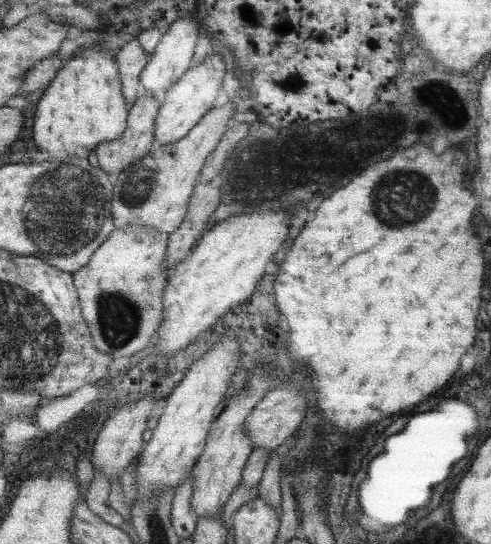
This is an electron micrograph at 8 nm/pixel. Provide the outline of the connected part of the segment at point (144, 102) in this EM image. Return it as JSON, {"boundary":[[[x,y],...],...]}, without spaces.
{"boundary":[[[143,93],[130,107],[128,126],[124,134],[120,138],[100,143],[97,147],[96,151],[100,159],[100,166],[113,175],[115,179],[119,178],[119,173],[123,173],[137,160],[143,159],[156,146],[157,118],[160,114],[161,102],[161,97]]]}

